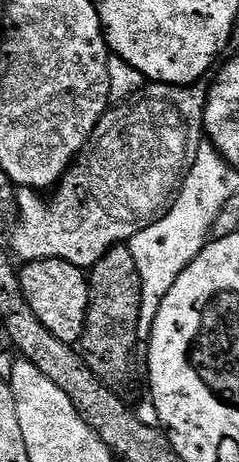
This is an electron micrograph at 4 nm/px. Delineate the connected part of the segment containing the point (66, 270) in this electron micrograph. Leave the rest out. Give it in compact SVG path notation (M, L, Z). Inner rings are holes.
M42 259L32 263L23 263L19 271L21 289L29 309L37 313L37 321L57 337L62 343L78 344L85 329L85 317L89 309L89 289L91 288L84 268L69 265L69 261Z

